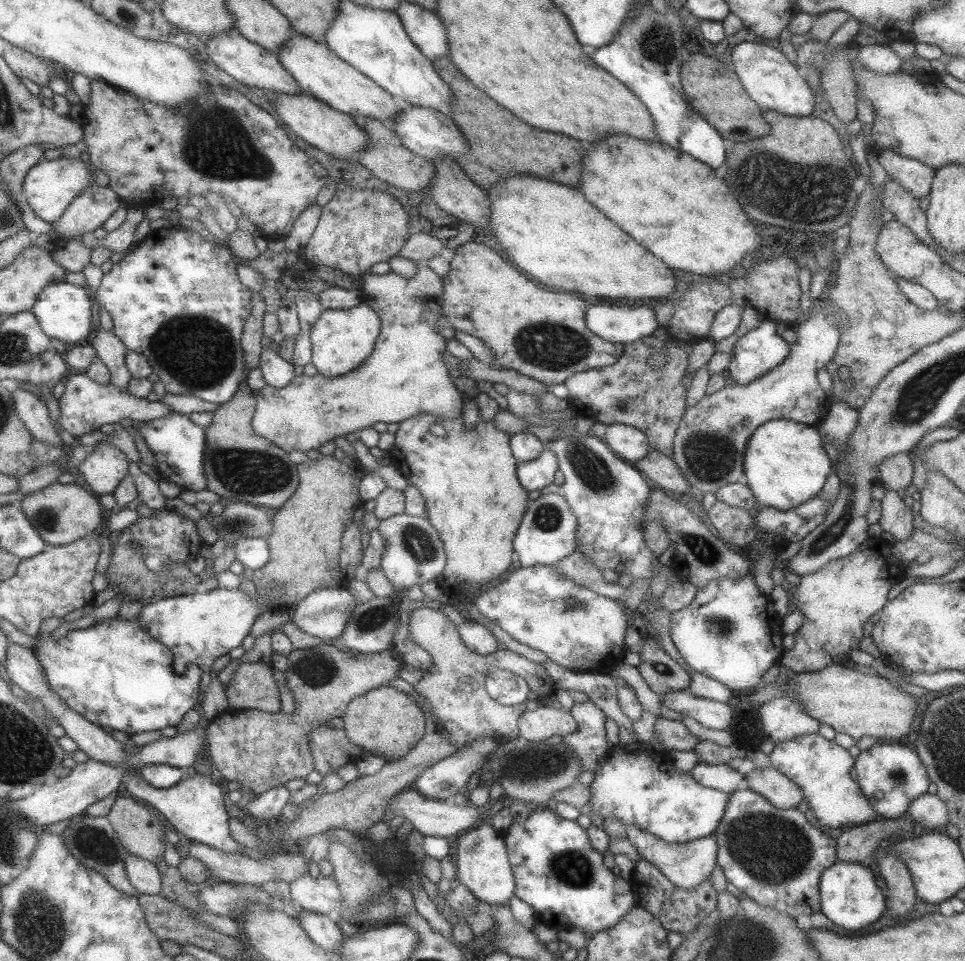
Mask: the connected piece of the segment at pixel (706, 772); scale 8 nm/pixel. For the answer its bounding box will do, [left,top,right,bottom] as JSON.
[692,763,746,794]

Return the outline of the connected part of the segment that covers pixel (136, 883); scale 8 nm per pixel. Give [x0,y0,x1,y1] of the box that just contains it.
[124,853,162,895]

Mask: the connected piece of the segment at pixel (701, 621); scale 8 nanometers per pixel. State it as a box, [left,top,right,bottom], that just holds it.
[670,572,786,694]

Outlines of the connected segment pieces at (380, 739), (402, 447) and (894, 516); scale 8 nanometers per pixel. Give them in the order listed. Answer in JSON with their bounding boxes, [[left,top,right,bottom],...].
[[341,684,430,762],[387,413,530,596],[878,490,915,542]]

